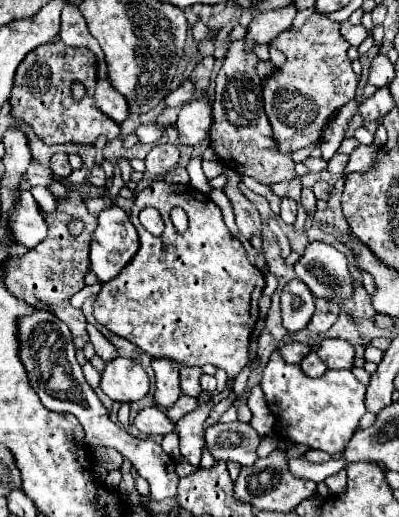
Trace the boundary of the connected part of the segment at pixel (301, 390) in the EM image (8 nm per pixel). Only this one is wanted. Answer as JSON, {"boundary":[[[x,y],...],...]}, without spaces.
{"boundary":[[[276,349],[270,355],[268,365],[262,373],[262,389],[270,411],[276,417],[276,435],[288,437],[294,443],[306,445],[310,449],[320,449],[330,455],[342,451],[342,447],[354,435],[360,417],[366,413],[364,395],[366,385],[362,385],[348,369],[328,369],[322,377],[308,377],[298,365],[290,365],[282,359]]]}

